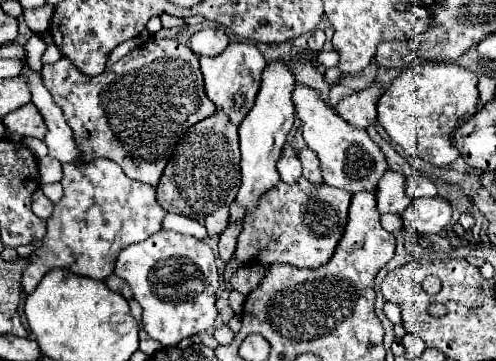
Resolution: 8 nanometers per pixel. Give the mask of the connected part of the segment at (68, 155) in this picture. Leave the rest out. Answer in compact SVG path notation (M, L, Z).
M27 64L21 70L21 76L27 78L31 94L33 94L33 104L39 108L39 112L45 118L45 124L49 128L47 136L45 136L45 144L49 148L49 156L57 158L61 164L83 164L83 156L79 146L75 144L73 132L67 126L67 122L63 120L61 108L51 100L47 88L43 86L41 78L37 72L33 72Z

